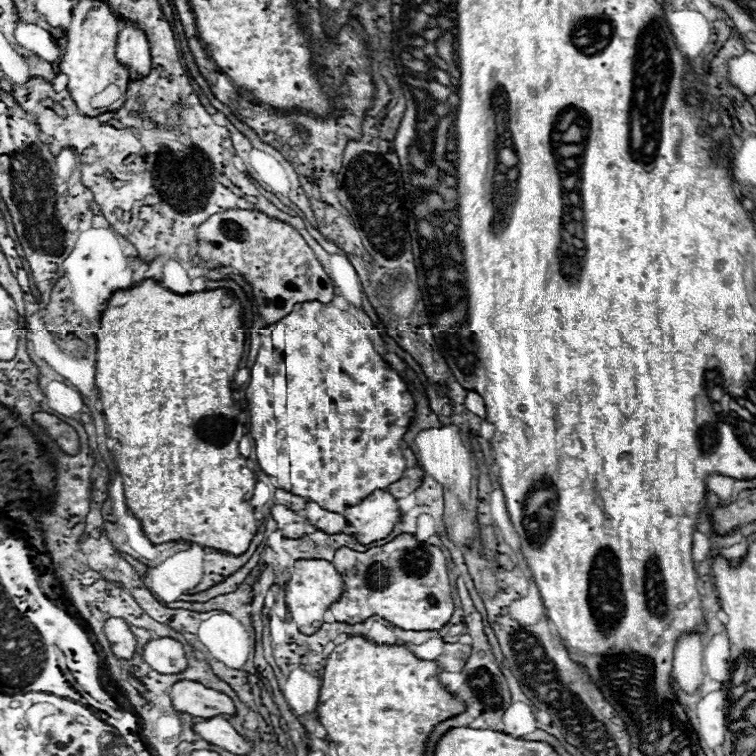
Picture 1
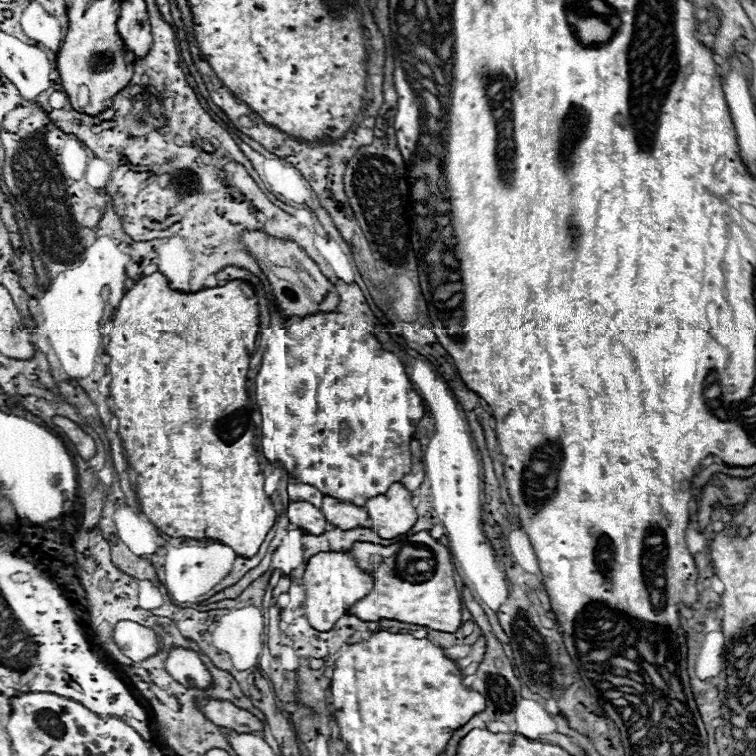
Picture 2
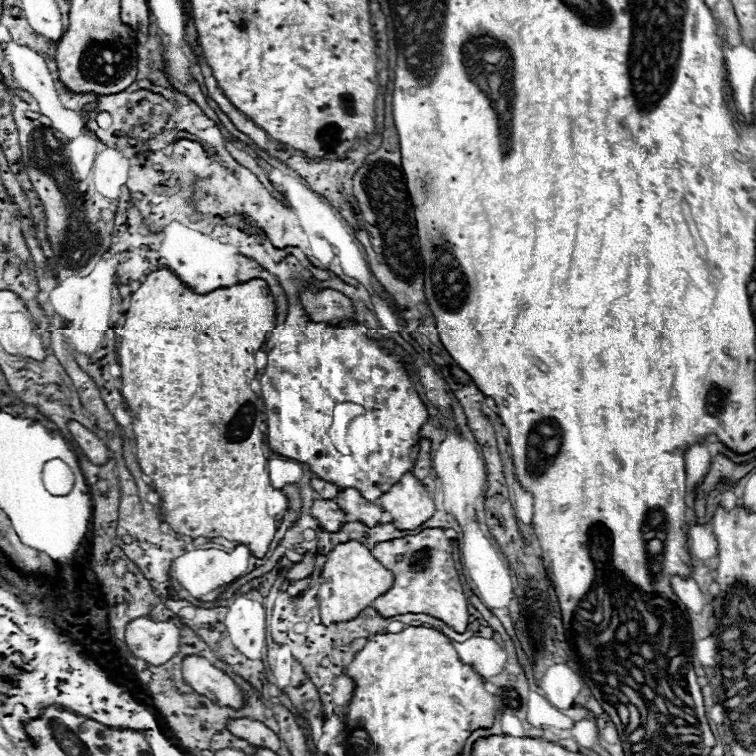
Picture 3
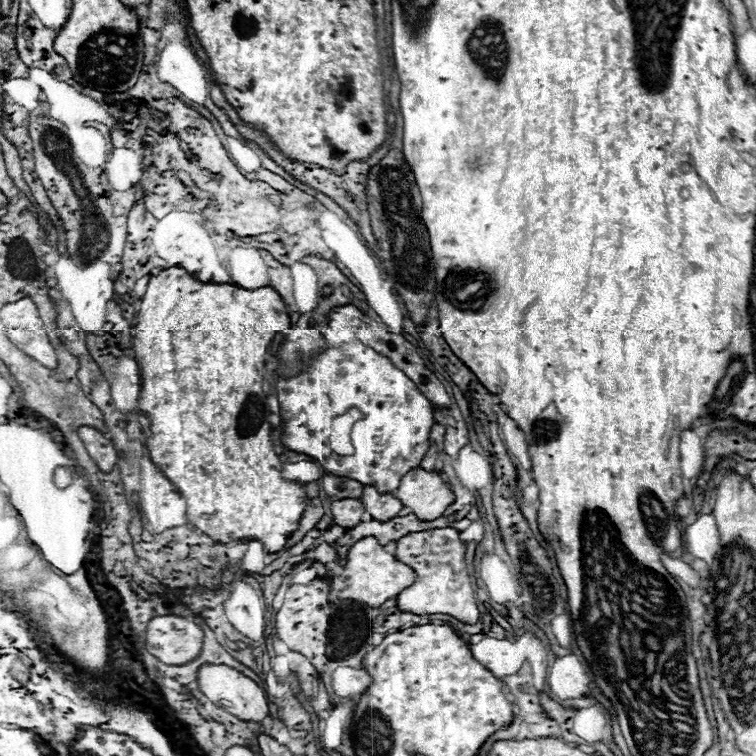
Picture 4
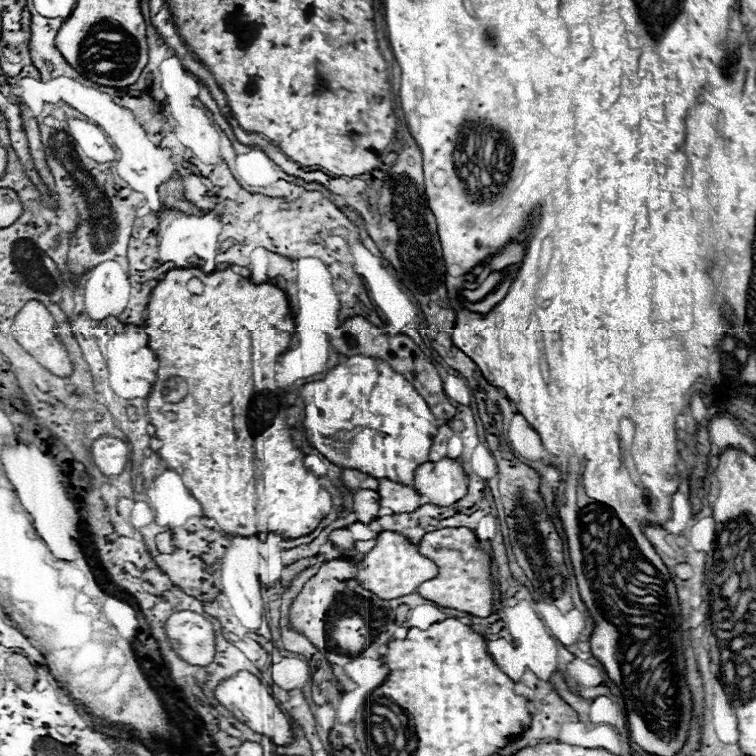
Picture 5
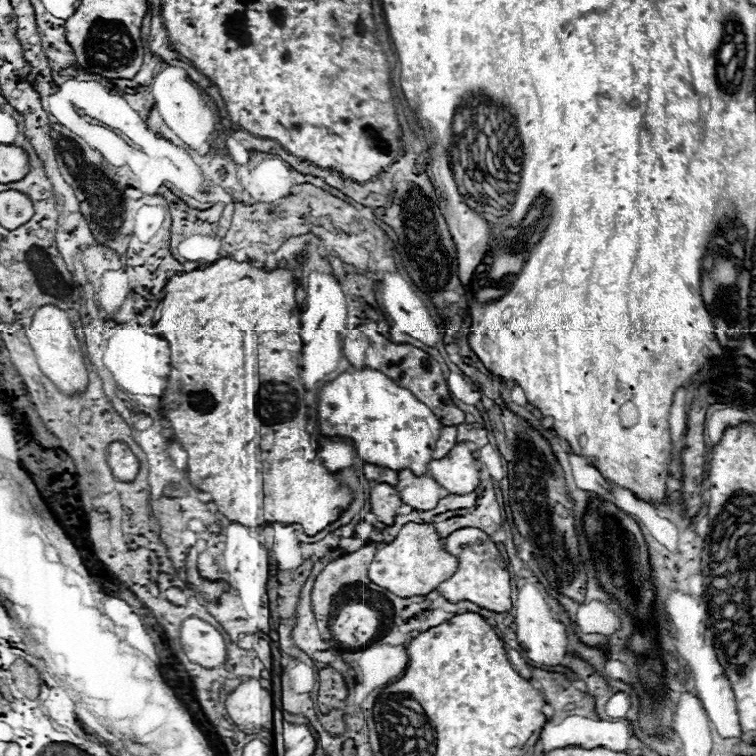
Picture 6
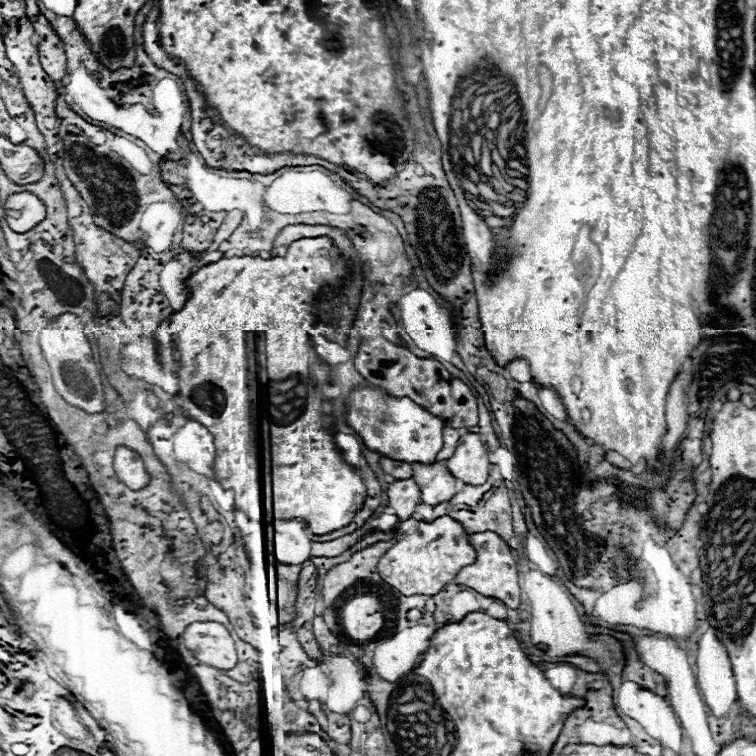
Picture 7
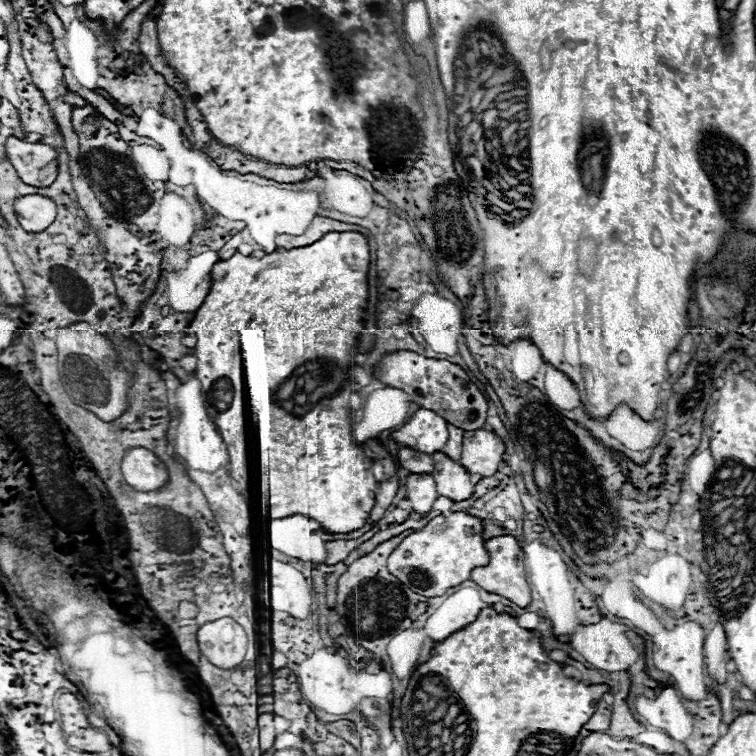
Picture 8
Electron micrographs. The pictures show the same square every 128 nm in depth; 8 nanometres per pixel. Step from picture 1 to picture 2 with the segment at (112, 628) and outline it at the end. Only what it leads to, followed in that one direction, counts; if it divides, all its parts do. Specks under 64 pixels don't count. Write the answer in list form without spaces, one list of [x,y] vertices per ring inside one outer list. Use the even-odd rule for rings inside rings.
[[[120,620],[114,626],[114,642],[134,662],[142,662],[160,650],[158,636],[150,628],[132,620]]]

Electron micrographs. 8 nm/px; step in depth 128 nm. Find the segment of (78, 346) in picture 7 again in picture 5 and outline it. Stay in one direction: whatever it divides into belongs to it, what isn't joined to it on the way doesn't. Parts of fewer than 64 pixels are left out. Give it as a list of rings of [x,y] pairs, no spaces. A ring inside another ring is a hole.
[[[26,302],[12,318],[12,336],[16,342],[36,358],[36,362],[48,368],[56,376],[70,376],[72,362],[64,346],[56,340],[56,324],[48,308],[38,302]]]

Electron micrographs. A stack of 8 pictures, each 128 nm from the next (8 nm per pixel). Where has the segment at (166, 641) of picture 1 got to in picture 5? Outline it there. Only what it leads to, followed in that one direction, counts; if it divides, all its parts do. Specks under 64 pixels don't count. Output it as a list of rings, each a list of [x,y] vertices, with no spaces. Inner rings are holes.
[[[238,672],[238,674],[234,674],[234,676],[224,678],[224,680],[214,688],[214,698],[216,698],[226,710],[230,710],[242,724],[248,724],[254,732],[272,738],[272,742],[276,742],[276,744],[286,744],[286,742],[292,738],[290,724],[288,724],[288,720],[284,718],[284,714],[280,712],[276,700],[270,696],[268,686],[264,686],[262,680],[258,680],[254,674],[250,674],[250,672]]]

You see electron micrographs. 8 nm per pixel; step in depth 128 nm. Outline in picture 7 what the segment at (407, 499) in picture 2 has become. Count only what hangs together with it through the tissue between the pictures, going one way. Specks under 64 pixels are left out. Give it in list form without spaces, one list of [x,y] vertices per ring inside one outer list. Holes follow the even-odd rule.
[[[468,432],[458,440],[454,456],[448,458],[444,466],[456,480],[470,486],[480,486],[486,482],[492,464],[488,460],[486,446],[480,442],[480,436]]]

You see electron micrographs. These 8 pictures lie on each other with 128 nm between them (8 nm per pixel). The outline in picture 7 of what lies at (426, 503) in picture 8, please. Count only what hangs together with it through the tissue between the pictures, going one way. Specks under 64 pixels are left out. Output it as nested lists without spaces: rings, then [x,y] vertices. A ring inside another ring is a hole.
[[[412,478],[396,480],[396,482],[388,484],[386,496],[388,496],[386,506],[398,516],[400,522],[408,520],[412,516],[416,504],[420,504],[420,488],[414,484]]]

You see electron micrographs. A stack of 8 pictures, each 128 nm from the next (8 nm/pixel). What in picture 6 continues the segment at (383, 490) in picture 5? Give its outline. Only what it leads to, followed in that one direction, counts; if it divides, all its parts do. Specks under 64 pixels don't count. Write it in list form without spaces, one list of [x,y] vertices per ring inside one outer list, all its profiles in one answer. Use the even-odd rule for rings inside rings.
[[[410,470],[398,474],[398,484],[394,488],[400,492],[402,504],[414,510],[430,510],[444,496],[444,490],[430,476],[414,476]]]

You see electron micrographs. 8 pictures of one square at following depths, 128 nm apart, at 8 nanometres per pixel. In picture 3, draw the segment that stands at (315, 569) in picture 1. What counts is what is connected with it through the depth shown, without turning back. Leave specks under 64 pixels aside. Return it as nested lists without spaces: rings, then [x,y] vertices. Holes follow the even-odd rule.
[[[344,542],[344,544],[338,544],[332,552],[328,552],[320,578],[324,582],[320,582],[320,586],[318,586],[316,600],[318,600],[320,620],[324,626],[352,620],[364,608],[368,608],[372,604],[372,600],[376,600],[380,594],[384,594],[394,582],[392,572],[388,572],[380,562],[376,562],[372,558],[370,550],[366,546],[362,546],[360,542]]]

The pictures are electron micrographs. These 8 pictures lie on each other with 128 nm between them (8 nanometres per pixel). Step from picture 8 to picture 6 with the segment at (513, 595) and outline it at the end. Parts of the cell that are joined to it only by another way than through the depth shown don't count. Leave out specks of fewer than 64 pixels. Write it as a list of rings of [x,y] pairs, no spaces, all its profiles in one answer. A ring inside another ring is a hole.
[[[460,528],[444,538],[444,550],[458,558],[458,570],[452,578],[444,580],[436,592],[442,594],[448,602],[468,600],[490,612],[508,612],[512,608],[510,600],[510,572],[506,560],[500,556],[496,544],[490,536],[478,528]]]

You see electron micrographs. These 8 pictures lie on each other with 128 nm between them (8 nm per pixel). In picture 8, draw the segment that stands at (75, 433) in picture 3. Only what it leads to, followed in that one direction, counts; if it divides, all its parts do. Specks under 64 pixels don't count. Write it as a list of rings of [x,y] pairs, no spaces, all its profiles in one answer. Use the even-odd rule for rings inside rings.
[[[130,448],[122,458],[120,470],[126,484],[142,492],[158,490],[168,480],[164,464],[146,448]]]

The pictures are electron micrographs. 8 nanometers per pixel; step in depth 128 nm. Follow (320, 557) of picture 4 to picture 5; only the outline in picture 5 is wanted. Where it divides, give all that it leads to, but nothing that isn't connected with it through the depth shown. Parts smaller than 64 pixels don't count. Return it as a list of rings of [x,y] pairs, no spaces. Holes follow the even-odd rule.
[[[348,529],[332,531],[329,534],[327,541],[339,550],[350,549],[355,543],[352,533]]]

